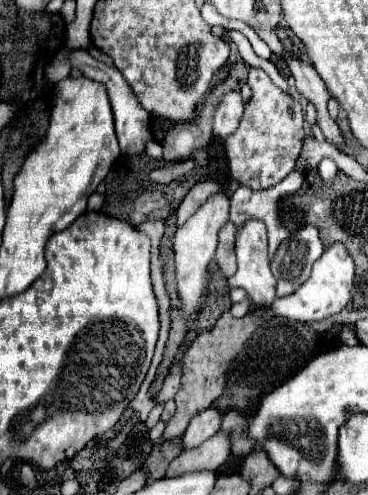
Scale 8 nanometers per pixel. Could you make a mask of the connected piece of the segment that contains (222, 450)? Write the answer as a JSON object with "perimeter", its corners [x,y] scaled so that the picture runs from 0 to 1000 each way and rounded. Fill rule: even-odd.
{"perimeter":[[[584,875],[552,899],[519,907],[519,911],[492,911],[492,919],[459,935],[448,964],[465,968],[476,960],[497,960],[497,956],[519,956],[519,952],[590,947],[595,939],[606,939],[617,931],[617,923],[622,923],[617,879]]]}

